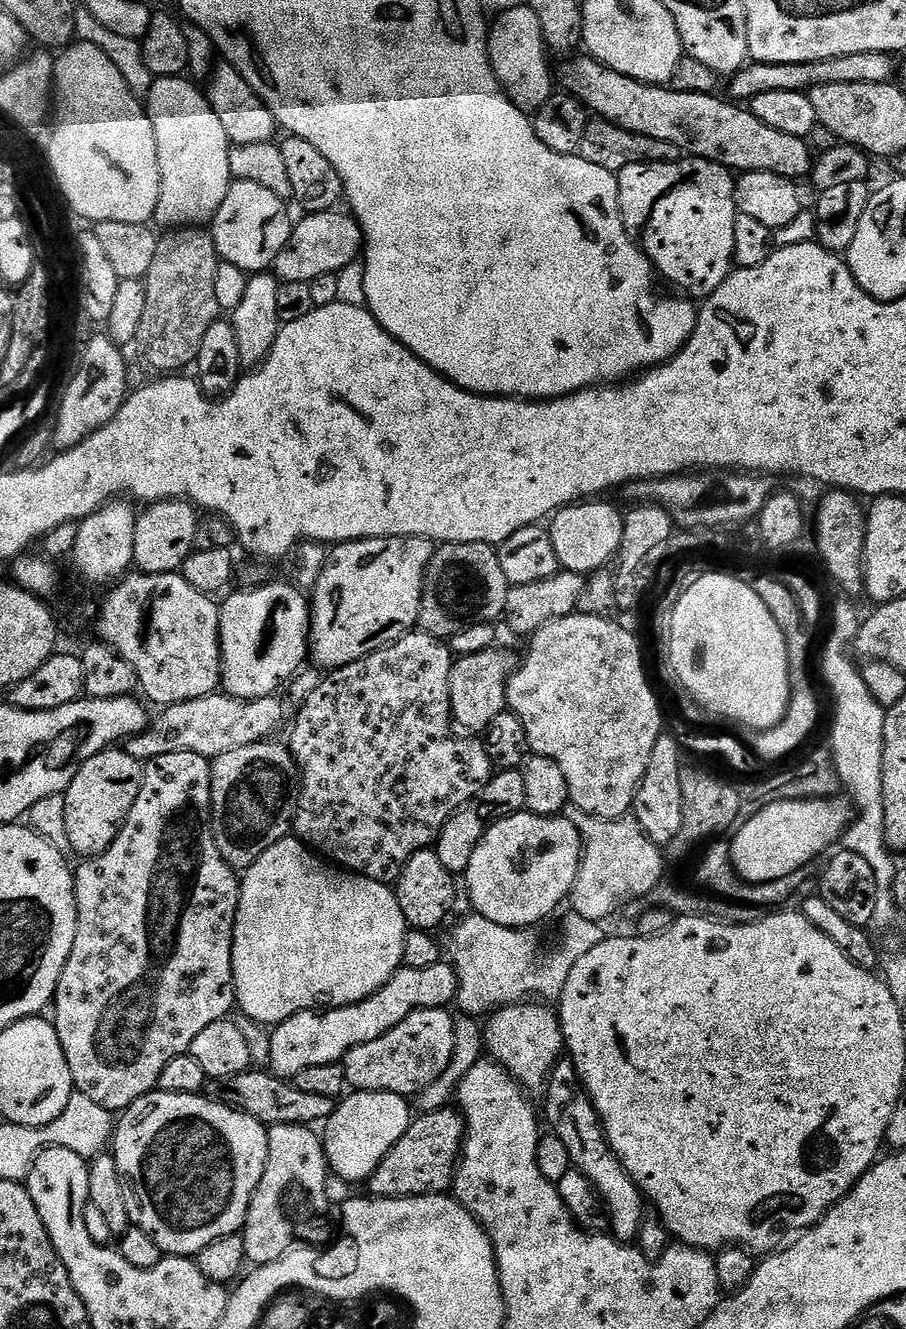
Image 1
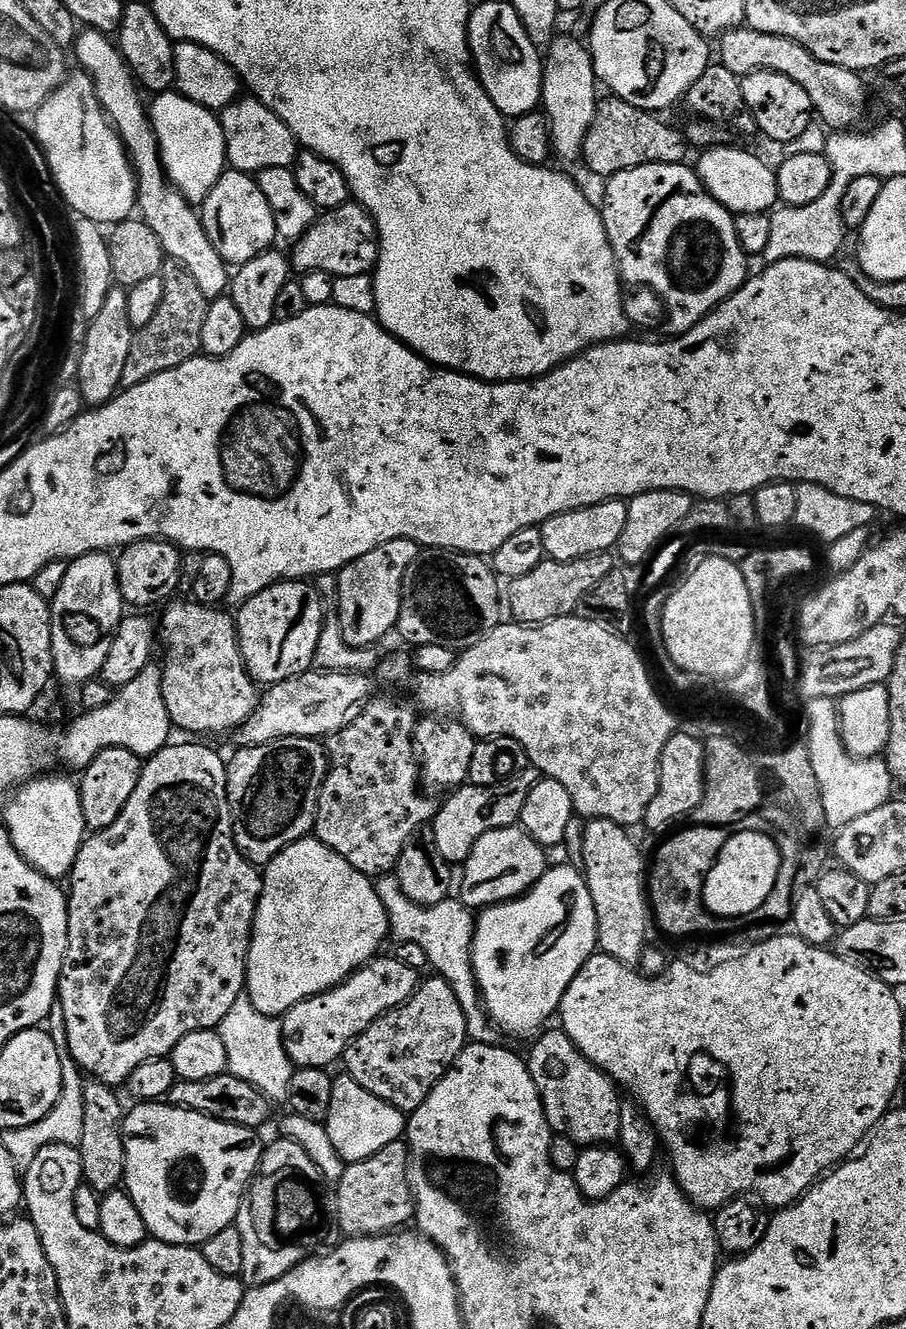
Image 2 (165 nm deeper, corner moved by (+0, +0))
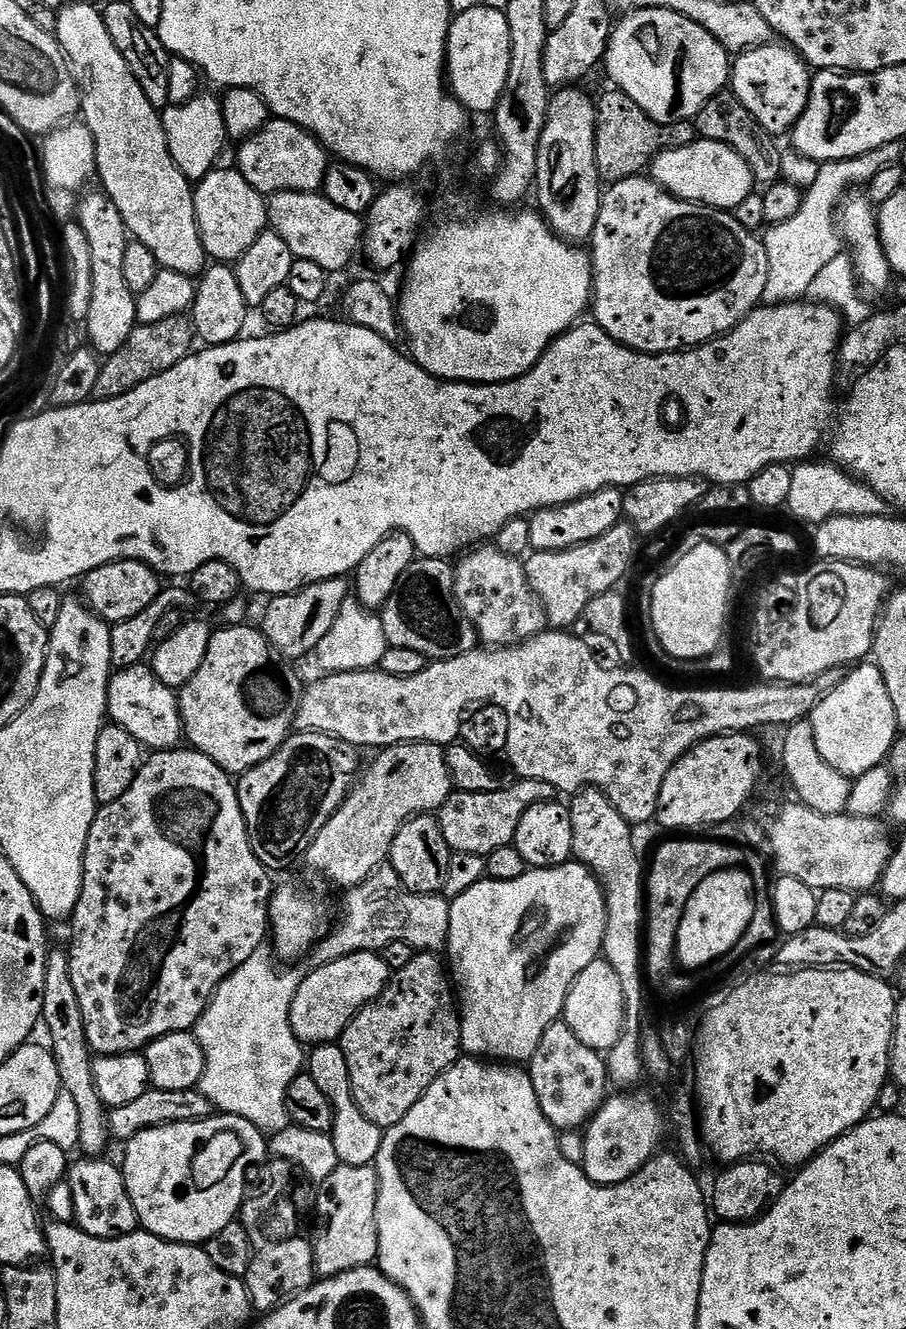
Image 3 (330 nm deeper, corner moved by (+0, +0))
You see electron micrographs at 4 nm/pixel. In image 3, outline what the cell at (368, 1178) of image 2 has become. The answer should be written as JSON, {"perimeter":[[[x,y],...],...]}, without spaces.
{"perimeter":[[[339,1163],[334,1172],[318,1184],[318,1190],[320,1193],[314,1196],[316,1236],[311,1237],[315,1275],[327,1278],[375,1265],[378,1252],[378,1174],[375,1167]]]}

